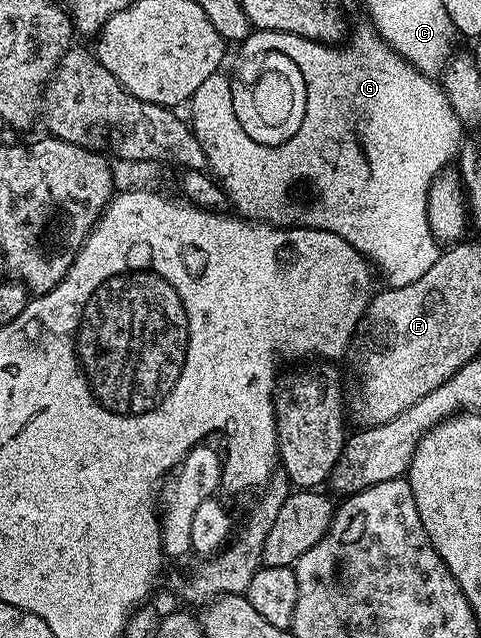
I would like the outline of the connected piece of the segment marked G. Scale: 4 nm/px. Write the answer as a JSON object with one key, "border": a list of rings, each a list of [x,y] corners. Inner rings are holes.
{"border":[[[364,23],[354,33],[355,30],[342,47],[317,41],[302,42],[301,47],[311,57],[309,61],[304,53],[298,63],[309,87],[311,113],[307,112],[305,120],[311,121],[311,125],[307,125],[311,133],[303,129],[303,145],[287,145],[295,161],[267,161],[263,149],[251,145],[251,141],[243,137],[243,129],[237,124],[234,113],[230,112],[228,81],[221,71],[209,75],[209,79],[205,79],[192,95],[189,124],[201,143],[201,151],[205,151],[207,169],[227,190],[230,204],[233,209],[235,205],[234,212],[238,216],[280,227],[327,229],[341,235],[341,239],[363,254],[378,272],[379,269],[383,272],[387,280],[384,282],[390,288],[396,289],[417,283],[417,279],[437,263],[441,245],[429,227],[427,196],[435,176],[458,158],[465,141],[465,127],[436,78],[428,77],[413,67],[413,63],[397,55],[397,51],[390,49],[370,24]],[[331,141],[343,141],[343,145],[347,145],[343,153],[371,153],[371,157],[375,157],[375,181],[371,181],[371,185],[327,185],[327,145],[331,145]],[[363,141],[367,141],[371,149],[355,149],[355,145],[363,145]],[[298,181],[311,185],[315,192],[315,198],[308,205],[298,205],[291,198]]]}

